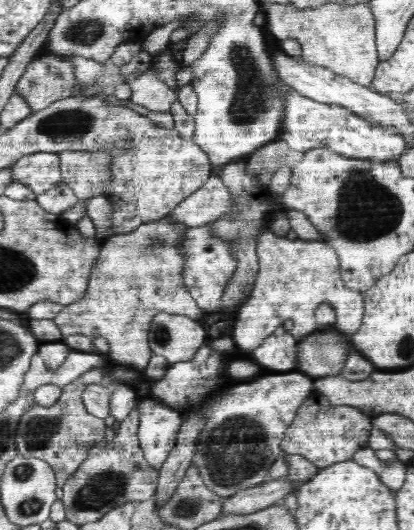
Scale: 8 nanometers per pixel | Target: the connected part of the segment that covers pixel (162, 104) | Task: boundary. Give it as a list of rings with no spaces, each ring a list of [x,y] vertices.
[[[154,62],[141,75],[133,79],[124,79],[132,88],[131,101],[136,105],[142,105],[148,111],[156,113],[168,113],[176,103],[177,94],[160,80],[156,73]]]

